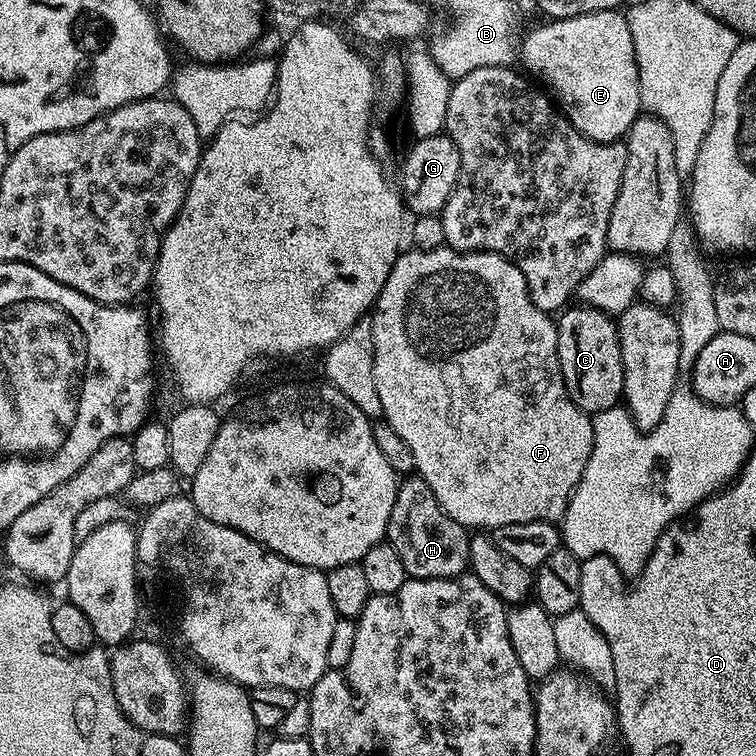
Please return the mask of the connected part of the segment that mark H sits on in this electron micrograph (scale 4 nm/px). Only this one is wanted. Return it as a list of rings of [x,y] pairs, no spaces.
[[[419,474],[409,475],[399,481],[394,498],[394,510],[390,510],[390,522],[386,533],[387,543],[398,550],[402,566],[414,580],[451,580],[469,571],[469,529],[464,528],[434,498],[434,490]]]

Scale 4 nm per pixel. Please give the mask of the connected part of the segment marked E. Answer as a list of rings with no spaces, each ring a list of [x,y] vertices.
[[[617,9],[598,10],[565,20],[549,19],[542,22],[519,45],[518,56],[524,59],[527,71],[545,89],[550,90],[569,122],[587,138],[603,144],[617,143],[627,137],[630,126],[641,115],[640,71],[634,58],[634,38],[630,38],[627,15]]]

